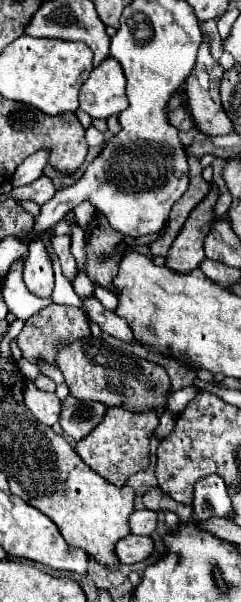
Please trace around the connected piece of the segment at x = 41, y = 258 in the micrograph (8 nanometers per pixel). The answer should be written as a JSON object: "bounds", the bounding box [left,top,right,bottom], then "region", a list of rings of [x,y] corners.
{"bounds":[24,237,54,297],"region":[[[40,237],[30,243],[30,253],[24,265],[24,283],[36,297],[50,297],[54,289],[54,271]]]}

